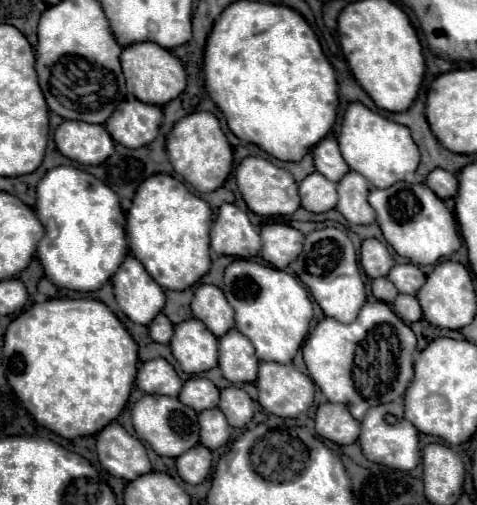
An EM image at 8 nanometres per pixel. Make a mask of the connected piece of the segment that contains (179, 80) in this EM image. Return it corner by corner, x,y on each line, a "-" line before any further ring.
146,41
146,43
136,43
136,45
126,47
122,51
120,63
122,63
124,77
126,77
126,85
144,103
162,107
168,101
176,99
184,91
184,87
186,87
186,71
182,67
180,59
174,57
168,49
162,49
156,43

